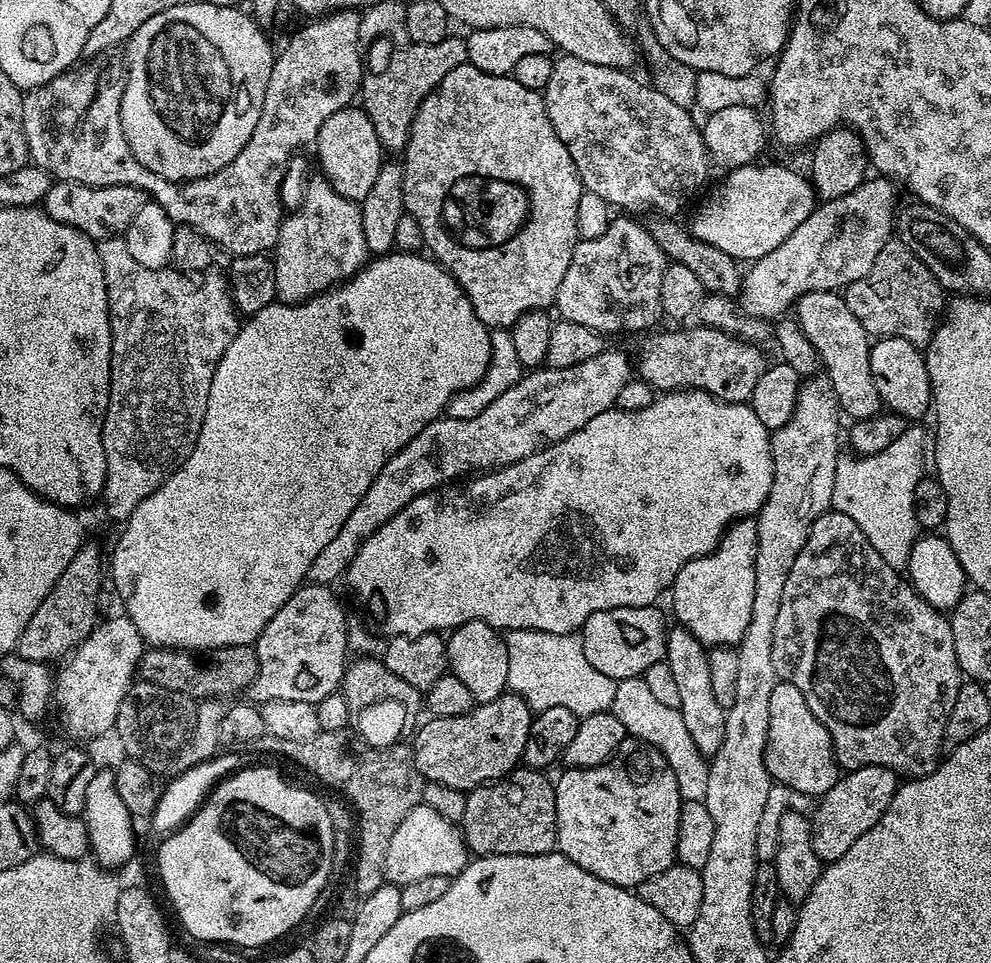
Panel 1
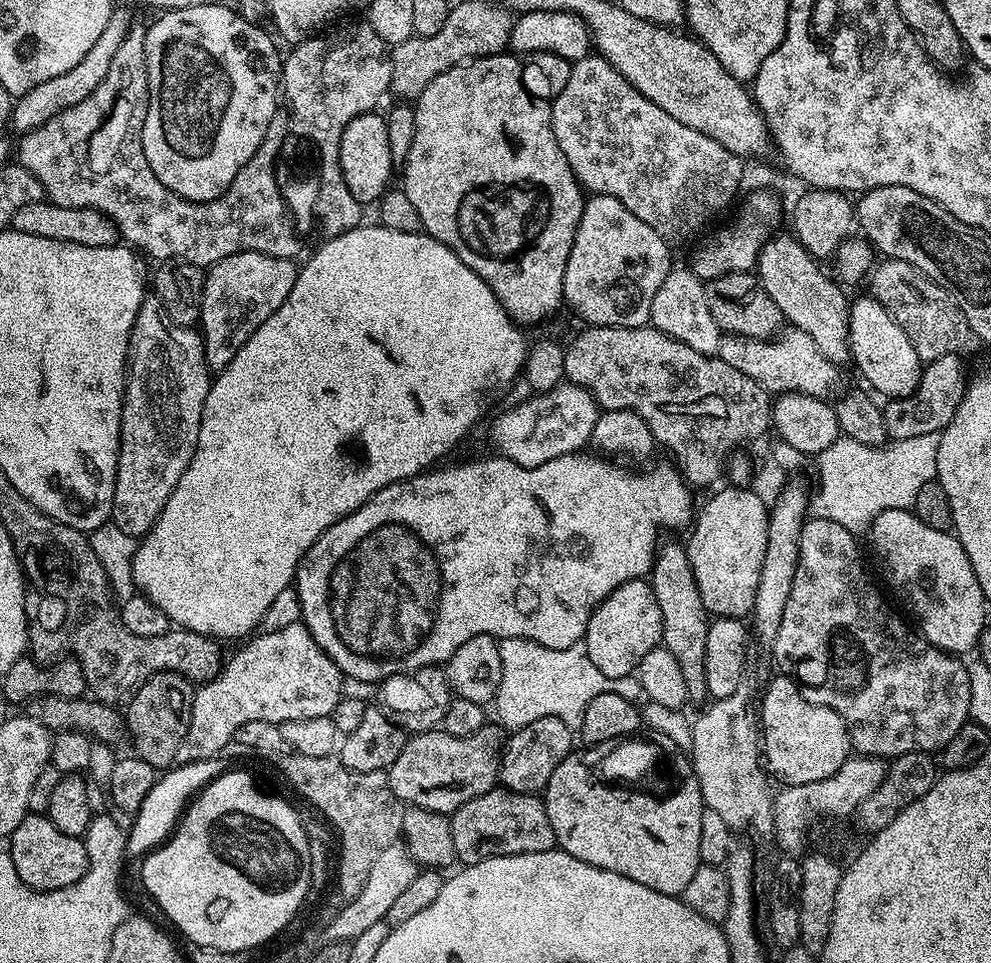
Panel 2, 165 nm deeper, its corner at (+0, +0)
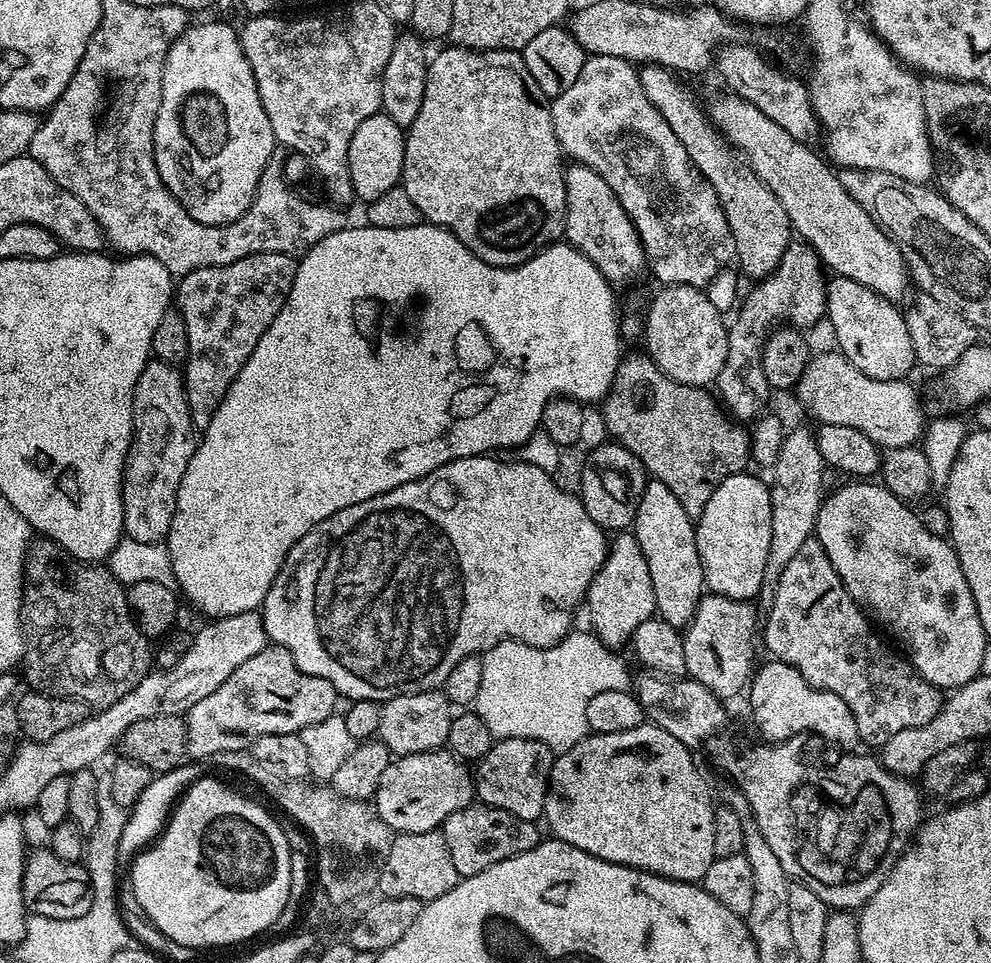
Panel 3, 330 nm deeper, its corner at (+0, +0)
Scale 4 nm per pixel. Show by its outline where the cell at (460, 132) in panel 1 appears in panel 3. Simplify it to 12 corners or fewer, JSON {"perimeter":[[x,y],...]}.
{"perimeter":[[447,46],[406,194],[482,262],[564,236],[565,157],[519,51]]}

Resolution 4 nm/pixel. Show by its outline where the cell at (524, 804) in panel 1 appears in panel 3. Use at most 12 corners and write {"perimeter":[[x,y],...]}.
{"perimeter":[[473,802],[442,831],[461,878],[534,850],[526,818]]}

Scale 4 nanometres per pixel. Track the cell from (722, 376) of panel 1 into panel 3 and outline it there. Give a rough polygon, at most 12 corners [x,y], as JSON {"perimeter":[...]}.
{"perimeter":[[647,354],[602,401],[611,439],[693,522],[750,432]]}

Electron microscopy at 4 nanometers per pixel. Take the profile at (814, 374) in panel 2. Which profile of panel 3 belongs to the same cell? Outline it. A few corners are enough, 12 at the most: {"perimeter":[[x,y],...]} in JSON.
{"perimeter":[[815,353],[794,395],[884,450],[915,445],[926,419],[909,381],[870,378]]}

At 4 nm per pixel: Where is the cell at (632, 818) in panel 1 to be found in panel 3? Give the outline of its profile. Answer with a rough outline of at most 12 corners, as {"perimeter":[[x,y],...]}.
{"perimeter":[[645,722],[553,759],[543,823],[594,858],[703,881],[712,792]]}

